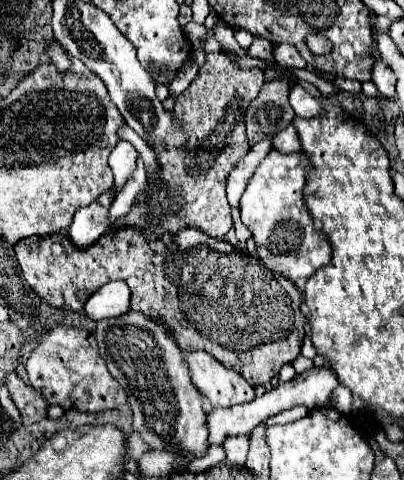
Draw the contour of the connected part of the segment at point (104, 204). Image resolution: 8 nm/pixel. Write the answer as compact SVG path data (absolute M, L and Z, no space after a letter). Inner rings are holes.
M110 192L98 198L94 204L76 210L74 220L68 228L68 236L73 245L85 249L108 230L108 208L110 208Z

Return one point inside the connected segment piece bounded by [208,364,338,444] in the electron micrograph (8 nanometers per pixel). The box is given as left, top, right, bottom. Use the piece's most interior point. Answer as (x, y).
(312, 389)

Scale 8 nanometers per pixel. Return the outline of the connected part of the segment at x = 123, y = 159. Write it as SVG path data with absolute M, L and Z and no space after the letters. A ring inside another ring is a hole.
M120 140L116 144L116 148L112 150L110 154L110 168L112 168L112 174L114 174L114 188L112 192L118 194L126 182L132 178L134 170L136 170L136 160L138 160L138 152L132 144Z

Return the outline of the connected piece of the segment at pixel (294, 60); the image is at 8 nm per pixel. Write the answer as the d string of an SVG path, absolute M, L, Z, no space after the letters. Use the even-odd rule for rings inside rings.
M280 44L280 46L274 46L274 56L276 56L276 62L282 64L282 66L294 66L294 68L304 68L304 58L300 56L298 50L294 50L292 46L288 44Z

